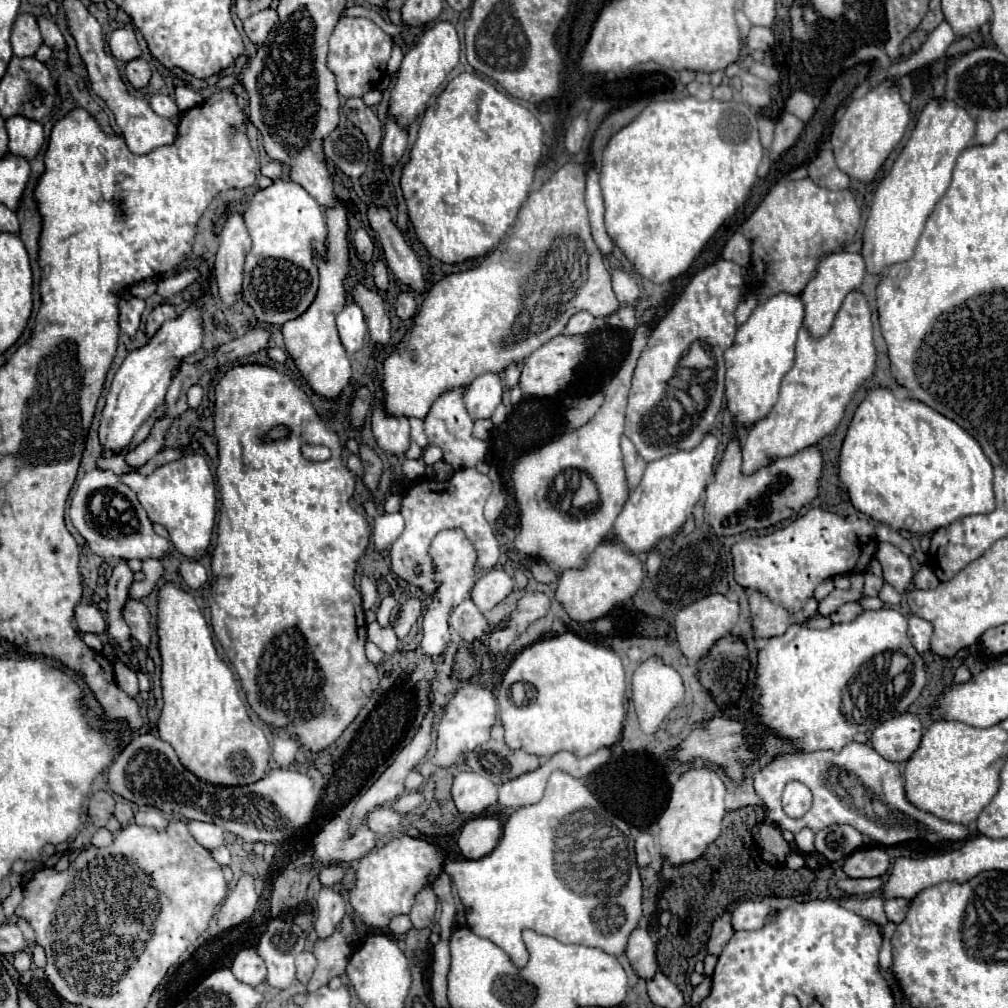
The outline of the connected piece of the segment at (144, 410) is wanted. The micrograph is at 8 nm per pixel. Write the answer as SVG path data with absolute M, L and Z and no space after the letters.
M190 305L176 319L164 321L164 325L156 331L154 337L150 337L144 347L134 349L126 355L112 379L112 387L106 395L106 405L102 409L98 427L102 447L110 449L112 453L120 453L132 443L138 427L156 411L158 405L164 403L164 395L172 383L172 371L178 367L178 363L182 363L184 357L196 353L202 347L202 341L202 307Z

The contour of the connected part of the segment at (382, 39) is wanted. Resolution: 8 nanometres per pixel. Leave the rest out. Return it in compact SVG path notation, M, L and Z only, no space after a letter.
M342 17L330 37L328 69L336 77L336 87L342 97L362 97L370 89L376 89L386 75L386 63L390 59L392 39L374 21L366 17Z

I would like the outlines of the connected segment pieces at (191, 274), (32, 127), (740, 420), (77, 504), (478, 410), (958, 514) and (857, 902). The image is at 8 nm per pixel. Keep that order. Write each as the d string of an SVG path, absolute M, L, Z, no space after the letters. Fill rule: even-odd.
M190 269L190 271L182 271L180 275L176 277L164 277L158 281L158 289L156 293L162 295L162 297L172 297L174 293L180 293L184 287L188 287L192 281L198 281L202 275L200 271L196 269Z
M14 115L6 119L6 131L8 131L8 149L14 155L24 155L26 159L32 159L42 143L44 143L44 131L42 125L36 121L30 121L22 115Z
M778 293L758 305L748 321L738 327L732 347L724 353L726 361L726 403L734 425L750 427L764 419L776 399L782 377L794 363L794 343L804 321L804 305L800 297Z
M94 469L90 473L86 473L82 477L82 481L78 483L78 489L72 497L72 503L70 503L70 519L72 519L72 525L78 529L78 533L86 539L88 547L108 559L108 557L118 557L118 559L164 559L164 557L170 557L170 539L166 537L160 537L154 533L152 529L152 523L144 511L144 507L140 505L136 493L126 487L124 483L118 481L118 475L112 473L112 471L104 471L104 469ZM94 491L102 491L104 499L106 499L106 509L104 513L96 519L98 527L92 527L90 525L90 511L88 511L88 499Z
M484 373L470 383L464 395L464 405L474 421L490 419L494 409L502 403L502 379L500 375Z
M874 389L870 391L864 401L858 405L854 417L852 417L852 423L848 427L848 433L846 433L846 439L842 443L842 449L840 449L840 461L838 461L838 477L840 481L844 483L844 487L848 489L848 495L850 495L850 501L852 505L870 515L872 519L880 521L880 523L886 523L890 525L892 529L904 529L904 531L912 531L912 533L934 533L936 529L940 527L946 527L950 523L954 523L956 519L962 519L962 517L968 517L968 515L978 515L978 513L990 513L994 509L994 491L992 491L992 465L988 461L988 457L984 455L982 447L978 445L978 441L966 433L960 425L956 425L952 419L940 415L938 411L930 409L928 405L916 401L916 399L896 399L892 395L892 391L888 389Z
M870 895L870 897L850 897L850 899L840 899L842 907L846 907L848 911L860 915L862 919L876 923L880 927L886 925L886 915L884 915L884 901L880 895Z

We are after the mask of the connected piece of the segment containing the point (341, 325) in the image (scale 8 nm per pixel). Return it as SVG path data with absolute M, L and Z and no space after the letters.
M348 303L336 317L336 323L348 355L354 355L356 351L360 351L364 347L364 337L368 331L362 309L356 303Z

